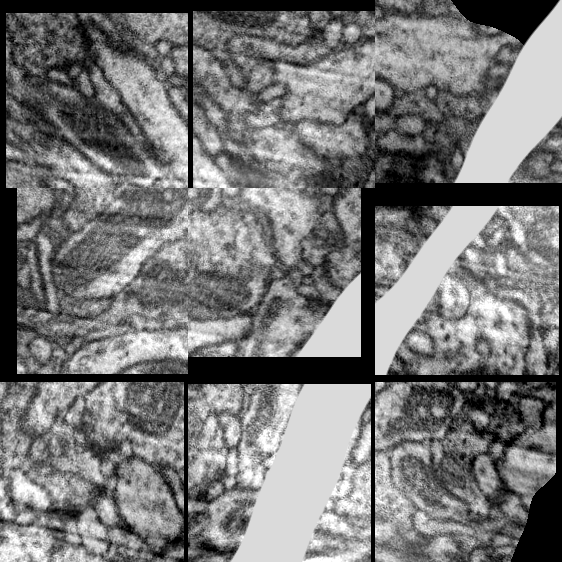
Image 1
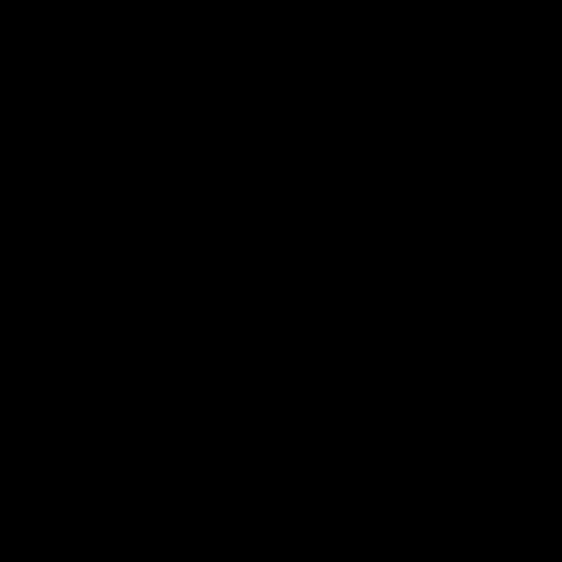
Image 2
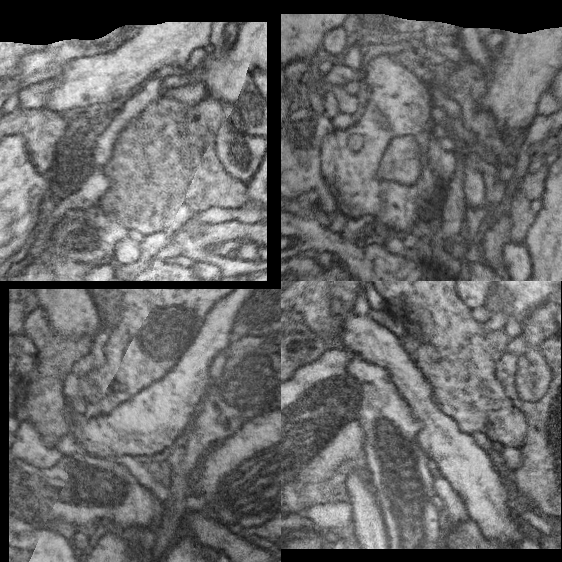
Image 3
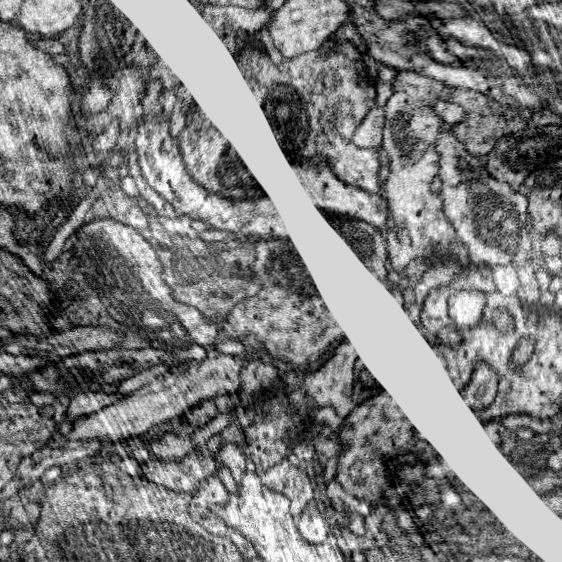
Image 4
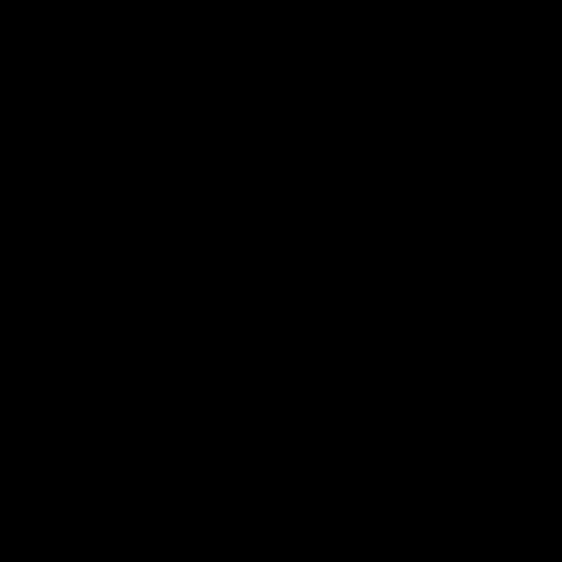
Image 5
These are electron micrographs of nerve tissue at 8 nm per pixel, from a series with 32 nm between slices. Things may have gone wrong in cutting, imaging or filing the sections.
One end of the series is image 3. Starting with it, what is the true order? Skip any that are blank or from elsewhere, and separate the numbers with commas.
3, 1, 4

